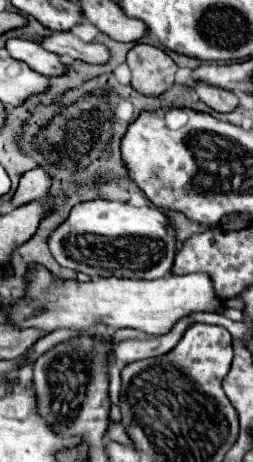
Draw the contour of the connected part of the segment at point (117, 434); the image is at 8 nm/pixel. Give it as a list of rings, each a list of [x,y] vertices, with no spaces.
[[[109,423],[109,431],[105,433],[105,437],[109,437],[111,441],[119,441],[121,445],[133,445],[121,423]]]

